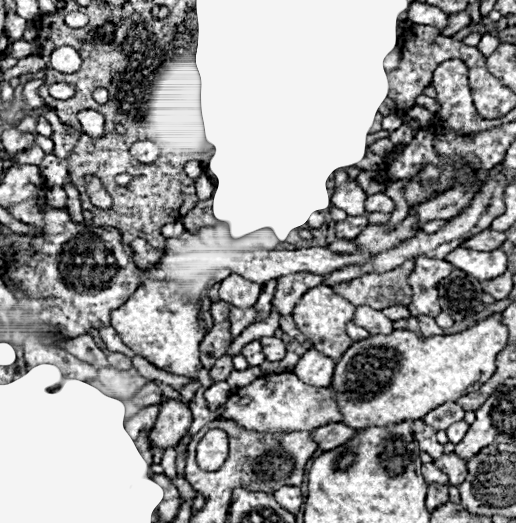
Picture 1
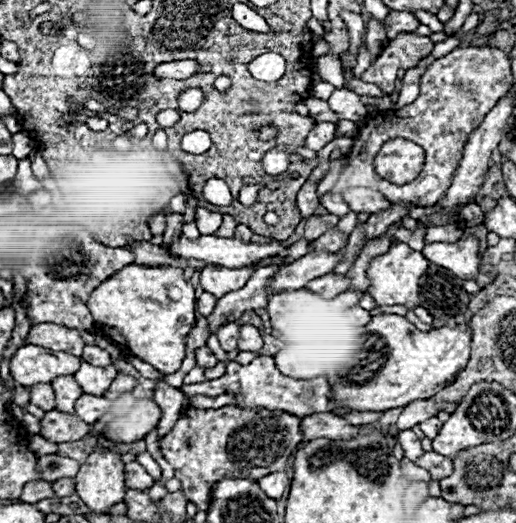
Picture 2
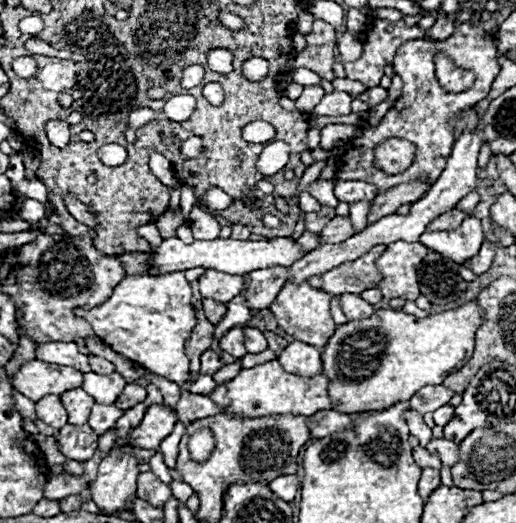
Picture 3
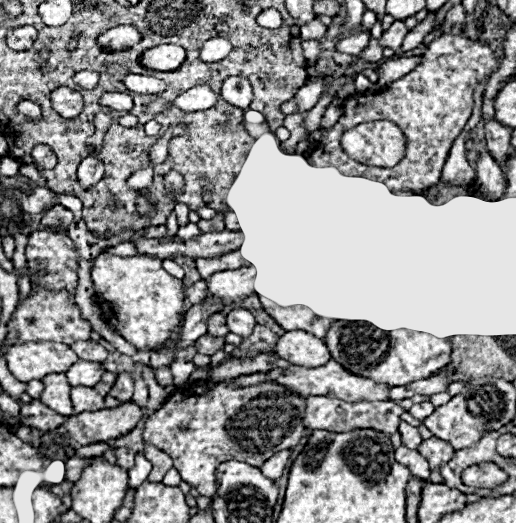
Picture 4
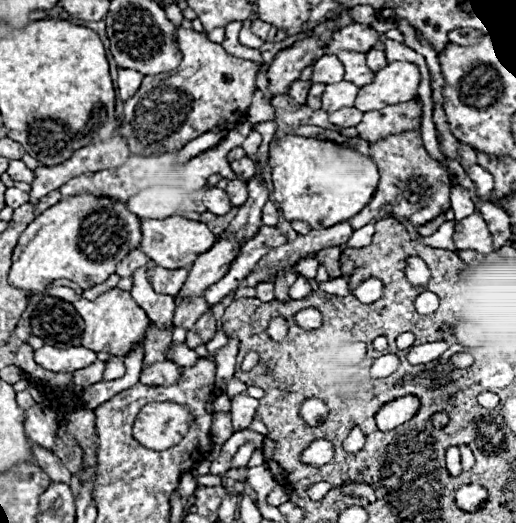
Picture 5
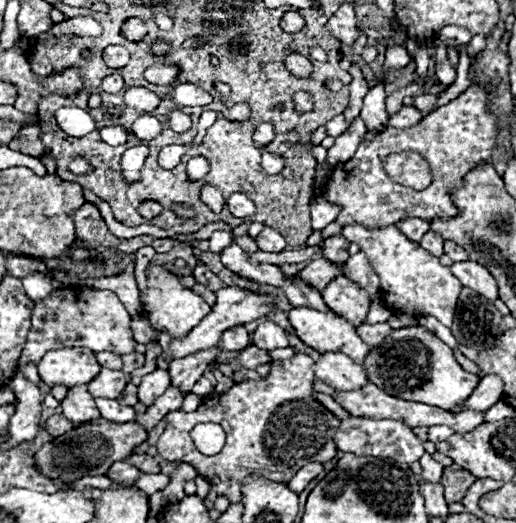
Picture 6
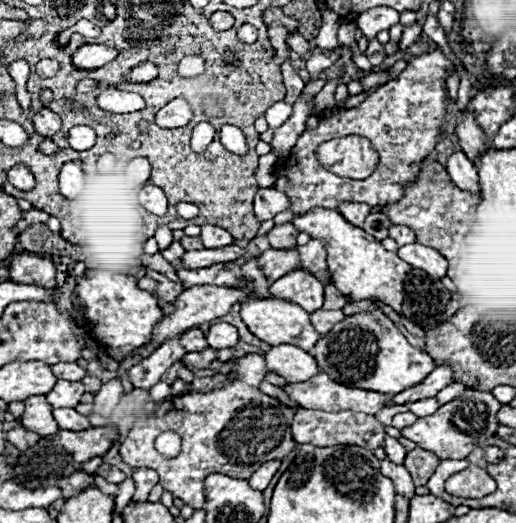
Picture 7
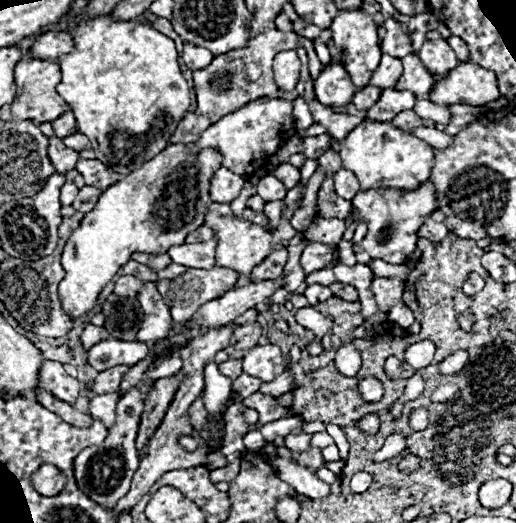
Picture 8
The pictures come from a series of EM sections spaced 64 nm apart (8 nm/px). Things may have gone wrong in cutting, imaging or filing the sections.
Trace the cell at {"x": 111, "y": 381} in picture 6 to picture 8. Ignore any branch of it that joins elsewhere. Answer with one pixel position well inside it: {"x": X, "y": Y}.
{"x": 391, "y": 102}

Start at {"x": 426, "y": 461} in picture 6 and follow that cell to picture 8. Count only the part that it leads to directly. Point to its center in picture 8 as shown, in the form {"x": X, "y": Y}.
{"x": 98, "y": 175}

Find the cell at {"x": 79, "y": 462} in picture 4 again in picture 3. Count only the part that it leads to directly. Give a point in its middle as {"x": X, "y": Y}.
{"x": 70, "y": 505}

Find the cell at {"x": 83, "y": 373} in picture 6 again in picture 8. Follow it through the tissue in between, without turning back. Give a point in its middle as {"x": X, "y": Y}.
{"x": 468, "y": 83}

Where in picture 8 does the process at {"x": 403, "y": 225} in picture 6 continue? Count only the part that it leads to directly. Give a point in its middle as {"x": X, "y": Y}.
{"x": 232, "y": 368}

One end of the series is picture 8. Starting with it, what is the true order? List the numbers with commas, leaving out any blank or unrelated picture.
8, 1, 3, 2, 5, 4, 7, 6

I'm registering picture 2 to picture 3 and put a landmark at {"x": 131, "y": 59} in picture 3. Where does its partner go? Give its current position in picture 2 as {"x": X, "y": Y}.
{"x": 146, "y": 49}

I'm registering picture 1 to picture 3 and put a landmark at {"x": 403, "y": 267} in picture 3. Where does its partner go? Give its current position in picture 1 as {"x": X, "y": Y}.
{"x": 427, "y": 286}

